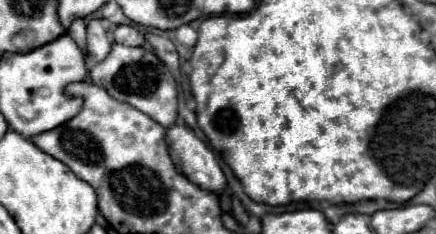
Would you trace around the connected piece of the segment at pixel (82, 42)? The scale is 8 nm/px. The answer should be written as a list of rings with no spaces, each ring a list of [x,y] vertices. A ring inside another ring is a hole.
[[[80,18],[80,20],[74,20],[72,26],[68,28],[68,36],[72,36],[72,40],[76,40],[78,48],[84,52],[86,56],[86,20]]]

